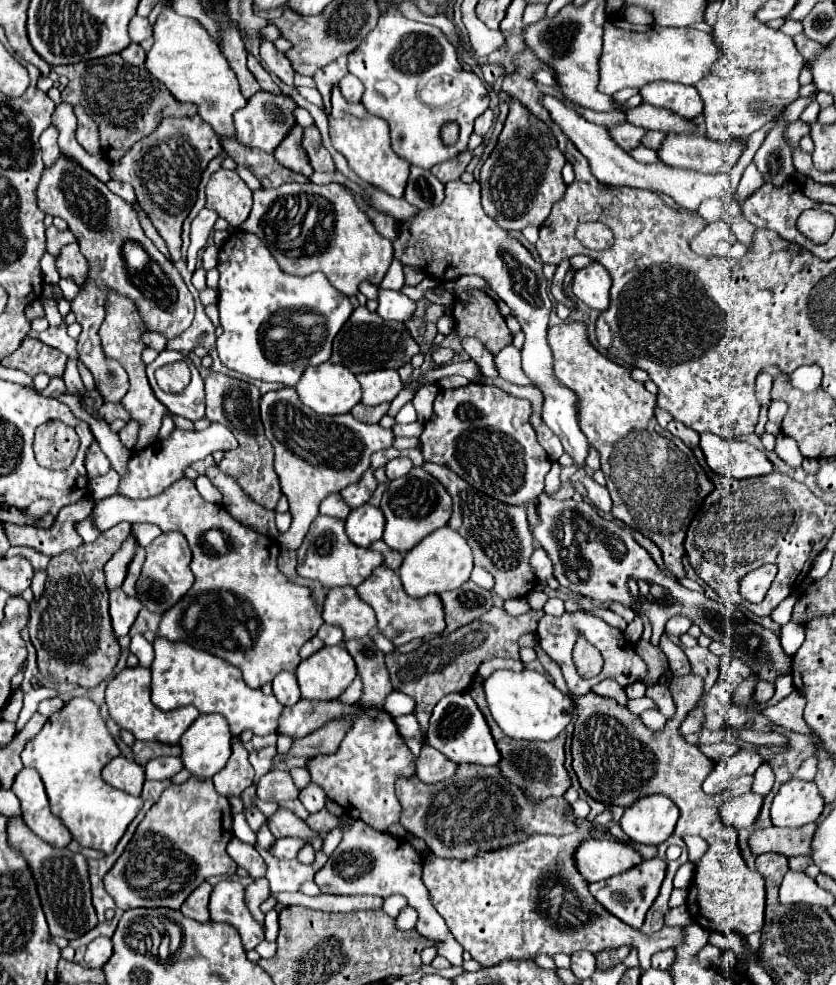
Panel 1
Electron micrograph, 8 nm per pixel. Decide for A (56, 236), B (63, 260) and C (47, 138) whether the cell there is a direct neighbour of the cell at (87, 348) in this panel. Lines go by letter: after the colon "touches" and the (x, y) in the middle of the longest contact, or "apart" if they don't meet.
A: touches (72, 233)
B: touches (85, 259)
C: touches (54, 163)

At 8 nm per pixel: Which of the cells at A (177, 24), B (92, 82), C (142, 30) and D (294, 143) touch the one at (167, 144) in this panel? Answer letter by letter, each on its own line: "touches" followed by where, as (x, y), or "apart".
A: touches (209, 125)
B: touches (153, 131)
C: apart
D: apart

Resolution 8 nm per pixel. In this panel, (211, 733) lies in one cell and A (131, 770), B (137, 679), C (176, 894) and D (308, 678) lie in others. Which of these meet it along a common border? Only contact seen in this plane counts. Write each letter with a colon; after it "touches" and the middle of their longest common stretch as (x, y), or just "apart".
A: apart
B: touches (187, 730)
C: touches (201, 778)
D: apart

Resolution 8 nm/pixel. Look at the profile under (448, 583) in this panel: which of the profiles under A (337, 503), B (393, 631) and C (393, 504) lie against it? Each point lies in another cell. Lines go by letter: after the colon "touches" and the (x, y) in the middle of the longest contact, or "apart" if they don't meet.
A: apart
B: touches (410, 595)
C: touches (423, 538)

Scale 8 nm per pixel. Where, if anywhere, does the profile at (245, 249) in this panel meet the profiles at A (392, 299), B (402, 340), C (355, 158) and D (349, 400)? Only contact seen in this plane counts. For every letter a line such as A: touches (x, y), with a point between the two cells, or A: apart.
A: apart
B: touches (337, 333)
C: apart
D: touches (307, 368)

